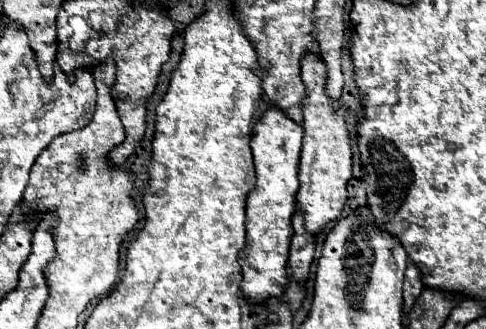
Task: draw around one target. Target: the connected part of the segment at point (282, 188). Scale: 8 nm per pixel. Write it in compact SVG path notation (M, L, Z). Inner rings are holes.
M269 103L263 115L253 125L253 161L257 185L247 197L247 245L239 257L243 269L241 291L251 303L263 303L267 297L281 295L289 281L285 271L289 257L289 243L293 235L291 217L295 213L295 195L299 189L299 153L303 145L303 127L291 121L283 109Z

